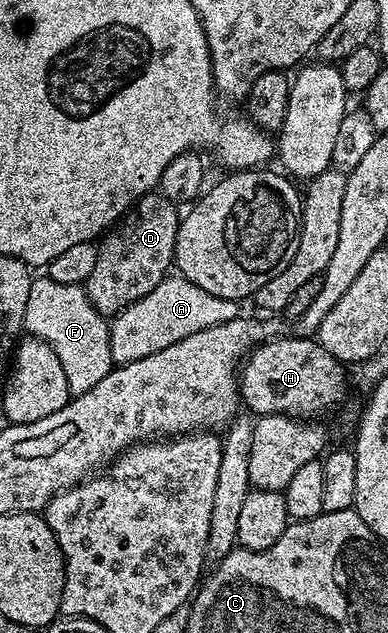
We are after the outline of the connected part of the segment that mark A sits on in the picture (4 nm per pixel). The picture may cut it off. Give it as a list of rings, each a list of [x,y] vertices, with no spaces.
[[[180,275],[168,276],[151,293],[147,293],[146,297],[133,302],[112,318],[109,344],[114,362],[120,365],[141,360],[151,353],[158,352],[159,349],[173,345],[183,337],[190,336],[191,333],[201,332],[217,324],[225,324],[240,316],[239,307],[241,305],[238,300],[215,297],[214,294],[187,282]]]

